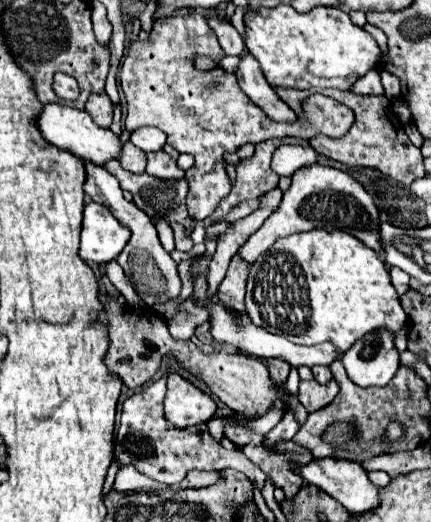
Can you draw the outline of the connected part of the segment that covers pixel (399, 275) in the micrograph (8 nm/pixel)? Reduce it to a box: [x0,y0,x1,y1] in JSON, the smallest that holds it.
[389,266,410,297]

